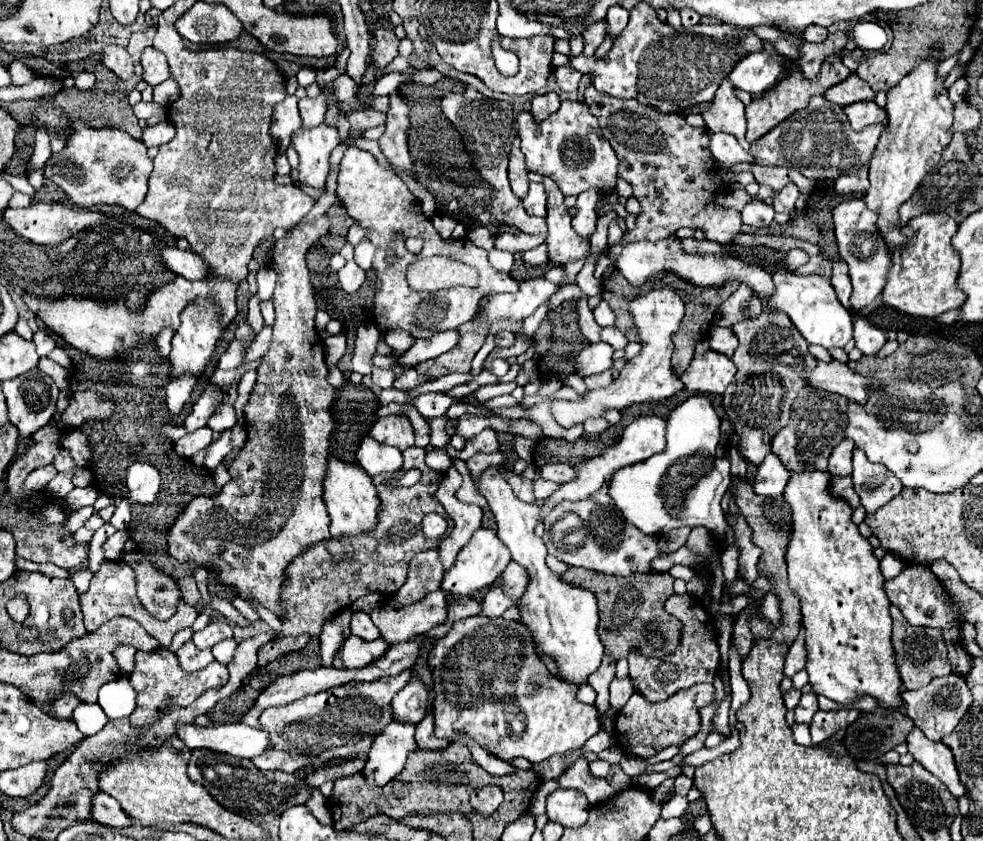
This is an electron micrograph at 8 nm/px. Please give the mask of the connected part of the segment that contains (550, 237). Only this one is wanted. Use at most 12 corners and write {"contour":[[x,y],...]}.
{"contour":[[545,178],[551,264],[589,256],[571,228],[563,194]]}

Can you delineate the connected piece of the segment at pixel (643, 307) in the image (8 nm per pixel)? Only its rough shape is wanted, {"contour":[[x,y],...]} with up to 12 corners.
{"contour":[[669,286],[631,302],[643,344],[619,376],[575,402],[563,428],[677,394],[671,338],[685,306]]}

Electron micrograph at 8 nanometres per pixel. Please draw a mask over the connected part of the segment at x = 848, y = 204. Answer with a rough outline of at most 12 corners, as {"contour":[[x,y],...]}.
{"contour":[[861,198],[833,210],[853,312],[883,292],[891,254]]}

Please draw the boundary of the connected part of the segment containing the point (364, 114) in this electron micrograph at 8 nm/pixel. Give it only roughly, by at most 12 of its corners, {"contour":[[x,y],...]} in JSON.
{"contour":[[375,108],[349,112],[351,136],[385,124],[385,112]]}

